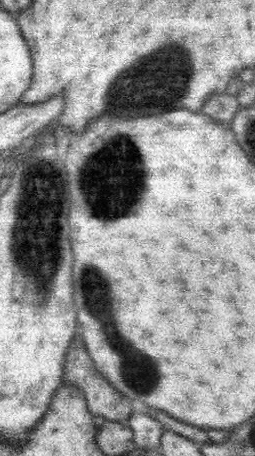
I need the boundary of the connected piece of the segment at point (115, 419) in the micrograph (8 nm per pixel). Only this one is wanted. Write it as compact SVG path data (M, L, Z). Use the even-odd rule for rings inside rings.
M76 333L71 341L68 353L63 361L61 376L62 386L67 389L76 389L80 393L82 399L84 399L86 412L91 417L103 417L105 422L109 421L115 425L128 425L129 418L136 411L137 405L105 383L105 380L94 368L79 333Z

